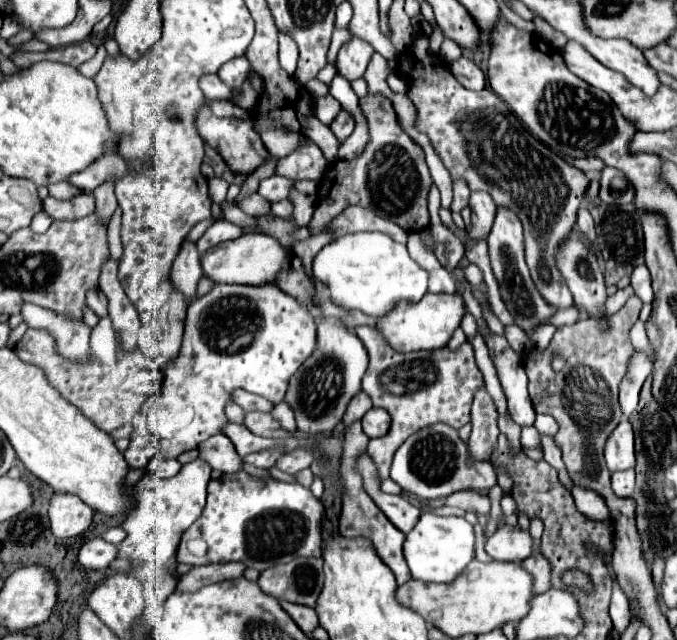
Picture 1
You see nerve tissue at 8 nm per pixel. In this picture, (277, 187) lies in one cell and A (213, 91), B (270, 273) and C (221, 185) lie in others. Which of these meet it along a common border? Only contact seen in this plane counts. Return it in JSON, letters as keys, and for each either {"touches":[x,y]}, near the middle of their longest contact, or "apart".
{"A":"apart","B":"apart","C":"apart"}

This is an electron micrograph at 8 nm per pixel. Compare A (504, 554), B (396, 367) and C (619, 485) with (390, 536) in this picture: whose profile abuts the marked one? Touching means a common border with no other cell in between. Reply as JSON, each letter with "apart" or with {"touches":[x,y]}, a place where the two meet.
{"A":"apart","B":{"touches":[367,446]},"C":"apart"}

